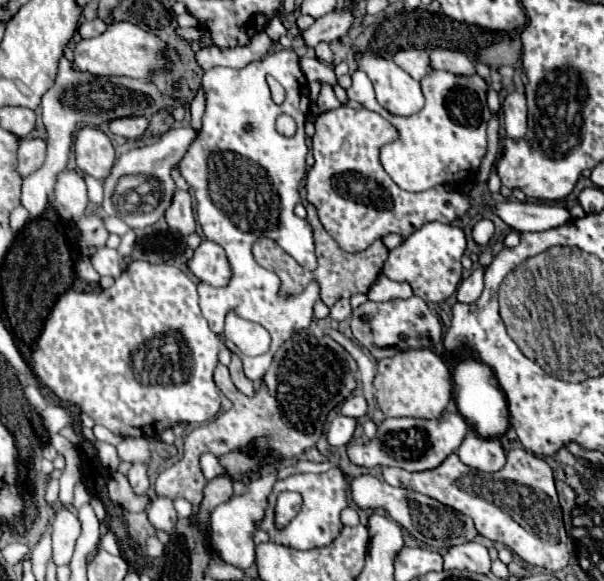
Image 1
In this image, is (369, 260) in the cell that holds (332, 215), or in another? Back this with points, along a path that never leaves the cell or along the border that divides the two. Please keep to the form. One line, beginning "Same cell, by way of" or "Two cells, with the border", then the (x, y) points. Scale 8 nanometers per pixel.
Two cells, with the border (309, 203), (317, 208), (321, 224), (331, 235), (331, 238), (337, 242), (339, 248), (345, 252), (351, 254), (364, 252), (375, 240), (383, 239)

